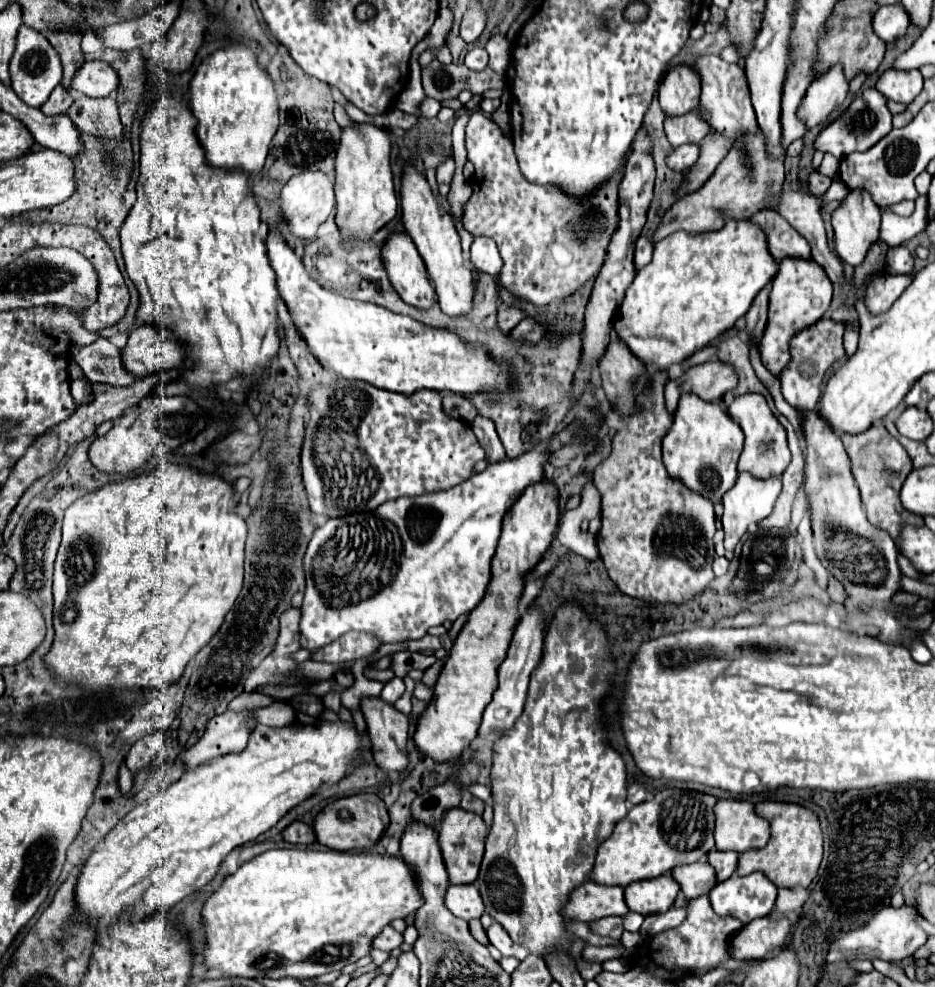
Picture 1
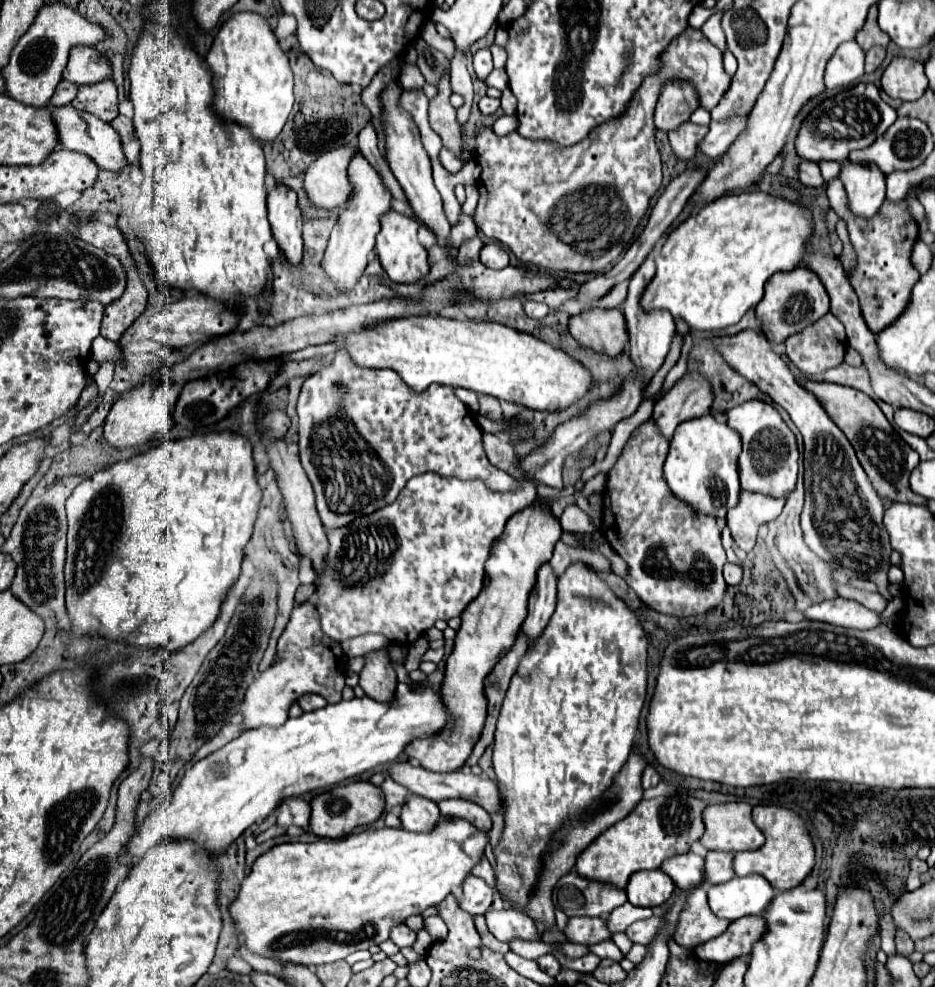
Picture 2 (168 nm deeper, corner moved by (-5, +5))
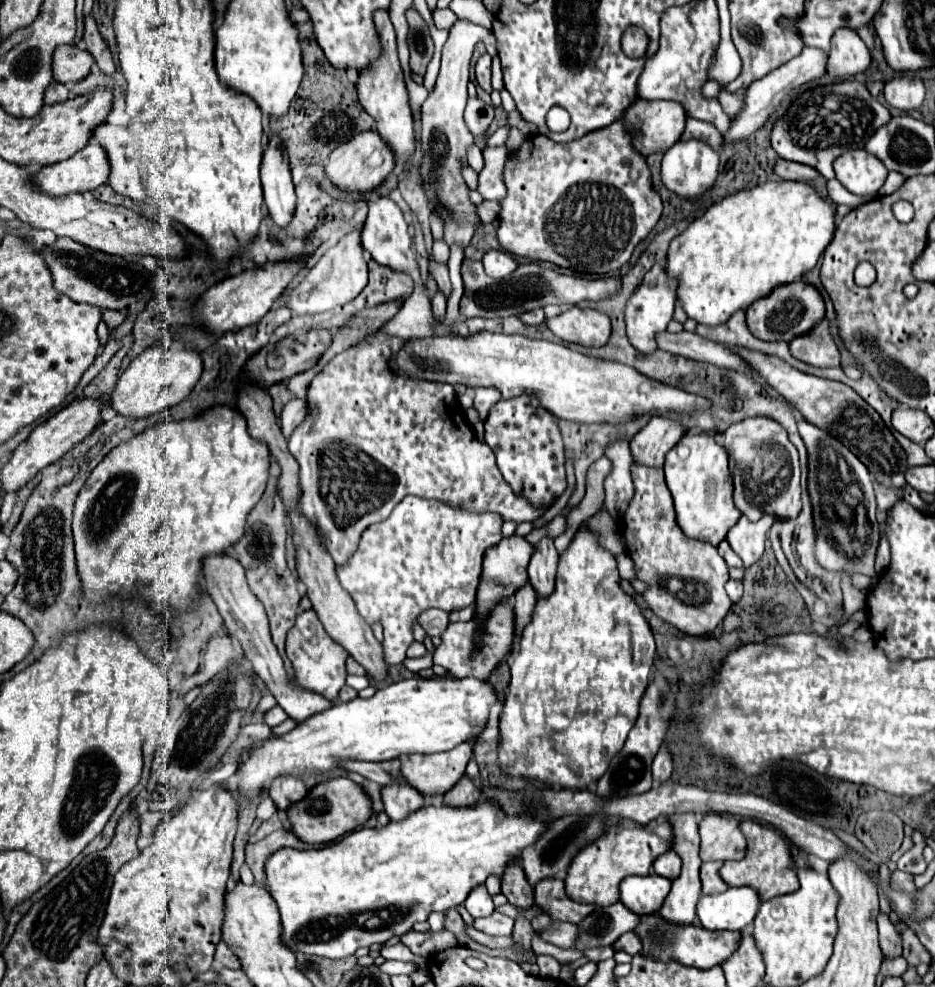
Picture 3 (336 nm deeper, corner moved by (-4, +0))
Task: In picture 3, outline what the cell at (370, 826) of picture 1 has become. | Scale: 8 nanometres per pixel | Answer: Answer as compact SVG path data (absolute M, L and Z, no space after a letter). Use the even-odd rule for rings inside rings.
M334 777L312 787L304 801L298 801L286 809L286 815L292 823L292 833L298 839L306 843L328 843L366 823L366 819L372 815L372 805L360 785L348 777Z

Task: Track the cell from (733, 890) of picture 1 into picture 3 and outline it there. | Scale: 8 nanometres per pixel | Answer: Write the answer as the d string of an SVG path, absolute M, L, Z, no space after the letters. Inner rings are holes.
M730 887L718 895L702 895L696 915L704 929L742 931L758 913L760 897L750 887Z

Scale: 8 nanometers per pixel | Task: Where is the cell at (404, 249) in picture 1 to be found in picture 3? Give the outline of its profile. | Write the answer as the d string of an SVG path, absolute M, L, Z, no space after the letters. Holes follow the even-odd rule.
M382 195L376 201L368 201L368 215L362 229L362 247L372 255L374 261L398 271L406 271L414 279L420 279L416 255L412 251L412 235L410 235L408 223L404 221L400 207L388 195Z

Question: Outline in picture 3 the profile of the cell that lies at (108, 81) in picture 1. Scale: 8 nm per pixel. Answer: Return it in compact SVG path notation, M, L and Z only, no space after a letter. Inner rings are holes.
M60 45L52 55L52 71L58 83L74 83L90 75L94 57L74 45Z

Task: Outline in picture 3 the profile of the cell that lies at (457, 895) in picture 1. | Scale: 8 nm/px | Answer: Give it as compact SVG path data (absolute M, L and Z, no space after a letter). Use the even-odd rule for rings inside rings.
M480 885L478 889L472 889L468 899L464 901L464 907L468 909L468 913L476 919L476 917L490 917L494 911L494 903L490 893L486 891L484 885Z

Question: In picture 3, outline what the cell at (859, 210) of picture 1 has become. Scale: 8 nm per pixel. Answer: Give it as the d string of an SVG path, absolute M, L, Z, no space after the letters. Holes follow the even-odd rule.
M864 149L842 153L834 161L834 171L836 179L856 195L878 193L888 175L888 169L882 165L882 161Z

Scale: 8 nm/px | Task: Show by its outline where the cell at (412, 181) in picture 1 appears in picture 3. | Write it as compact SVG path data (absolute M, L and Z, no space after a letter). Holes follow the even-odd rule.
M384 9L374 11L374 27L380 37L380 47L382 47L380 57L374 59L368 69L362 69L358 73L356 89L358 89L358 99L360 99L362 107L376 119L378 133L382 135L382 139L386 143L390 143L390 147L396 153L398 165L402 167L408 161L408 157L414 153L414 129L412 129L412 111L408 105L404 73L400 69L400 61L398 61L398 53L396 53L396 33L390 23L388 11L384 11Z

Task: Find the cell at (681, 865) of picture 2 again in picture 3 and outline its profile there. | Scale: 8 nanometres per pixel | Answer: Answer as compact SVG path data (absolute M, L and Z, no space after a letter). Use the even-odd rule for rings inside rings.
M672 849L662 853L662 857L658 857L654 861L654 871L666 879L676 879L680 873L680 867L682 867L682 861L680 861L678 853L674 853Z

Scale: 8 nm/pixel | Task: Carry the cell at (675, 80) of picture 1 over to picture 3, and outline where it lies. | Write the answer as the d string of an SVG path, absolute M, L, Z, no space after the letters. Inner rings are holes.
M636 99L632 105L628 105L626 113L622 115L622 123L626 125L628 135L632 137L632 145L638 153L644 157L652 153L666 153L682 135L686 125L686 113L682 105L676 101L642 101Z

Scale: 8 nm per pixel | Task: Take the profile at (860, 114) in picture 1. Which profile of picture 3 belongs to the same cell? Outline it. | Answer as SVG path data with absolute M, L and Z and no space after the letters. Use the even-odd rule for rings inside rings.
M846 79L818 85L792 99L784 117L774 121L770 143L782 159L806 163L826 179L834 179L834 159L848 149L862 149L864 143L874 135L874 129L890 121L890 117L890 111L868 93L864 83Z

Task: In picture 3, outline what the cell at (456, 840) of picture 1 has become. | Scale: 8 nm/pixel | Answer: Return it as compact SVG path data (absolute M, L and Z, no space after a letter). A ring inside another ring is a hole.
M462 777L444 795L444 803L452 805L452 807L466 807L466 805L474 805L480 799L480 795L482 795L482 791L478 789L478 785L470 777Z

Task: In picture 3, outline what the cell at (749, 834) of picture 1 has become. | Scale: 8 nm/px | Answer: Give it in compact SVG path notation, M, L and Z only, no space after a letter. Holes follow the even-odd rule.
M710 813L700 821L700 859L702 861L740 861L746 855L746 839L740 833L740 823L730 815Z

